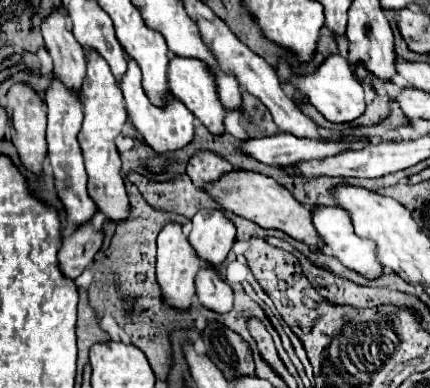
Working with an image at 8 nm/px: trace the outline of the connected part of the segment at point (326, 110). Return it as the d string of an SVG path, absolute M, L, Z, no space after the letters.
M335 54L329 56L319 70L313 76L303 76L303 78L295 78L289 64L281 62L279 64L279 76L291 80L293 86L297 86L307 98L309 102L325 116L325 120L333 122L333 124L345 124L345 122L353 122L355 118L359 118L365 112L365 98L363 98L363 86L357 84L359 80L353 80L353 74L349 70L349 64L343 56Z

